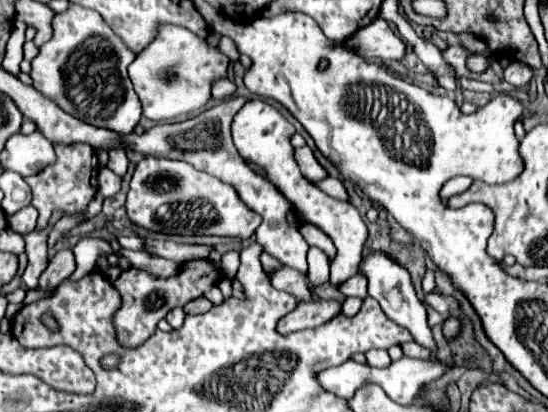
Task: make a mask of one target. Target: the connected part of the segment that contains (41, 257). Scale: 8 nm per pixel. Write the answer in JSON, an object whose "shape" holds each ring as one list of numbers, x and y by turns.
{"shape":[[56,210,53,213,47,230,35,230,31,232,31,234,23,236,25,242,27,242,25,252,27,252,29,262,27,262,27,268,25,268,25,272,23,272,21,278,23,278,23,282,25,282,25,286,27,286,29,290,35,290,35,288,37,288,39,276,41,276,43,270,47,268,47,234,49,234,49,230,53,228,53,224,56,224,63,215,63,212]]}

